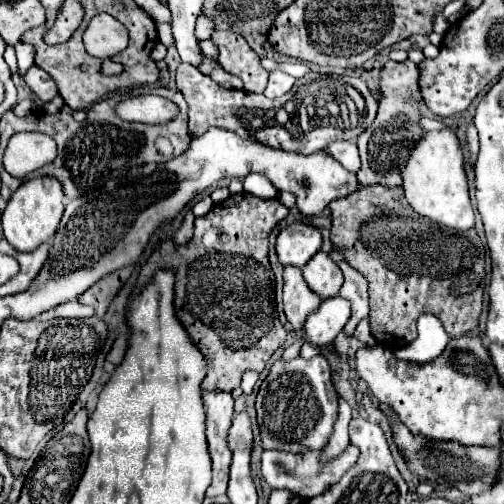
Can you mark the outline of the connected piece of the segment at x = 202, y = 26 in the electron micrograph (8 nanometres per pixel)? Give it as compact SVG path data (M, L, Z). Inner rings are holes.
M202 12L200 18L198 18L198 24L196 24L196 36L198 36L198 38L210 38L212 32L214 32L214 20L208 18L208 16Z

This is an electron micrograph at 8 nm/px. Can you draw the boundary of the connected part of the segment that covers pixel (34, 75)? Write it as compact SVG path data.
M30 66L24 74L24 82L30 86L30 90L40 98L42 104L50 102L52 98L58 96L58 88L56 82L52 80L52 76L48 72L44 72L38 66Z

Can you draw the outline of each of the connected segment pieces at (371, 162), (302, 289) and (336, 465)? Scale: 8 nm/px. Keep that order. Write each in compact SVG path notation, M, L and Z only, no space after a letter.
M388 60L380 68L380 110L376 120L364 134L358 136L358 148L360 148L360 158L362 158L362 168L358 170L358 182L360 184L382 184L388 188L402 186L400 170L408 158L408 150L416 146L418 138L424 136L424 128L420 126L420 68L406 60L406 62L392 62Z
M296 266L284 268L284 312L294 330L302 330L308 314L320 306L320 298L308 288L302 270Z
M348 446L348 450L328 462L326 466L322 466L318 462L318 456L320 452L308 452L308 454L290 454L290 452L278 452L278 450L266 450L262 454L262 476L266 478L266 482L270 484L270 488L288 488L288 490L294 490L298 492L300 496L318 496L322 494L324 490L328 490L332 484L336 484L342 474L348 470L348 466L356 464L358 460L358 448L356 446Z

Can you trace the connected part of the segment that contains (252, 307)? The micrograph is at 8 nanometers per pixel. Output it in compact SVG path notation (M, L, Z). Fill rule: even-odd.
M246 192L231 195L206 216L196 218L194 238L188 246L176 246L172 240L166 240L140 270L130 300L140 294L156 270L174 270L176 318L206 358L202 390L230 392L240 386L240 378L246 370L262 372L270 356L286 342L286 328L276 314L274 272L268 262L270 232L286 216L288 208L278 198L262 200ZM210 250L248 258L202 258Z

